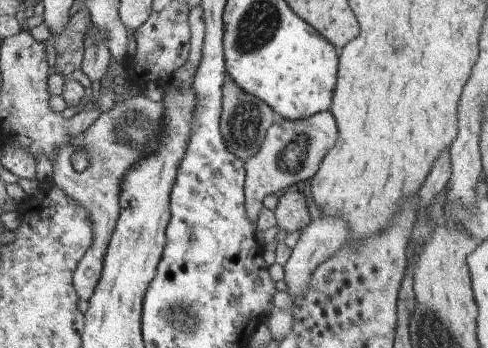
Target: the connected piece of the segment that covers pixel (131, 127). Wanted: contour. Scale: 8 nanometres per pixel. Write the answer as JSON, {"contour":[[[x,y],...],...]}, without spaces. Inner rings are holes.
{"contour":[[[143,94],[131,96],[99,115],[83,133],[54,154],[51,181],[63,195],[87,212],[90,221],[92,236],[89,247],[72,271],[72,286],[79,299],[88,301],[99,279],[105,248],[118,216],[120,181],[135,160],[156,150],[161,137],[161,121],[160,101],[149,101]],[[76,150],[88,157],[88,166],[82,172],[75,172],[69,162]]]}

